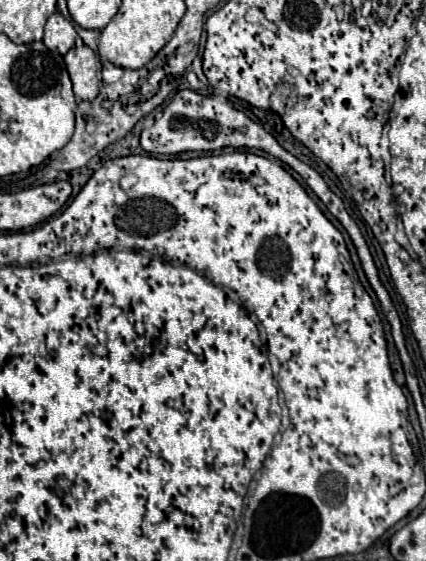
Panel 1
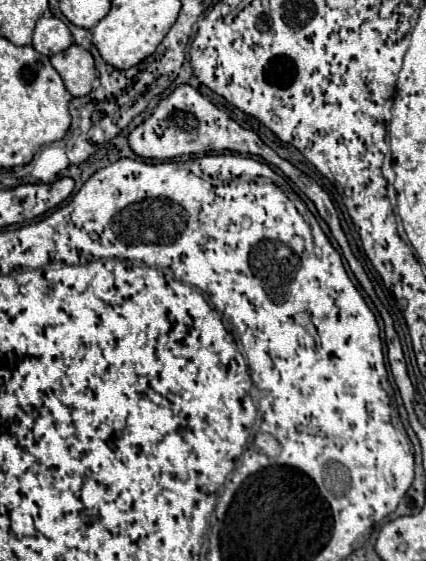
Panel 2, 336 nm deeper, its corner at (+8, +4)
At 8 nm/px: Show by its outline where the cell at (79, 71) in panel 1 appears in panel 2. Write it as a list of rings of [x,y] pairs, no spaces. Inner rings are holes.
[[[71,44],[67,50],[53,54],[51,64],[63,78],[71,96],[87,96],[91,92],[95,80],[95,64],[93,56],[85,48]]]

